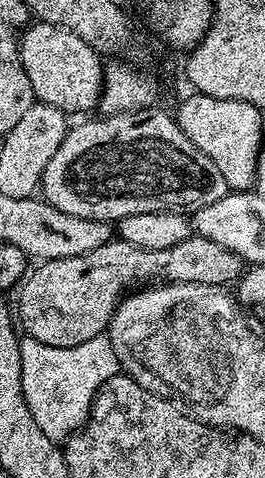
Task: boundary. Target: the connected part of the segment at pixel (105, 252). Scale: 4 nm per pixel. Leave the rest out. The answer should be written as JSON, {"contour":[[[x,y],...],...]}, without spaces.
{"contour":[[[189,235],[181,243],[173,243],[173,247],[165,247],[165,251],[133,247],[112,239],[96,250],[44,261],[36,266],[18,286],[17,321],[26,336],[49,347],[77,347],[100,336],[111,324],[119,302],[136,287],[172,281],[227,287],[230,281],[231,284],[238,282],[245,272],[244,261],[229,251],[229,247],[221,247],[221,243],[198,235]]]}

